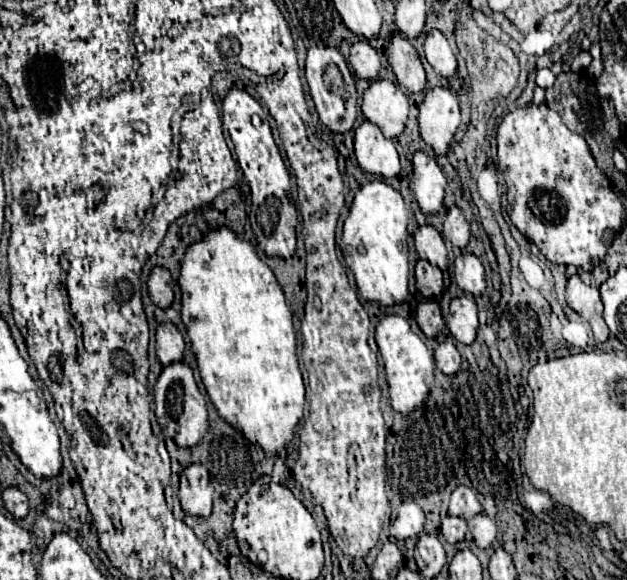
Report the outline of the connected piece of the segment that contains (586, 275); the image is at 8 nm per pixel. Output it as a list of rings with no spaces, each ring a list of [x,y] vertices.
[[[601,262],[591,271],[584,271],[583,269],[578,268],[577,274],[584,283],[591,285],[592,287],[597,287],[598,289],[601,286],[601,283],[609,277],[609,272],[604,262]]]

